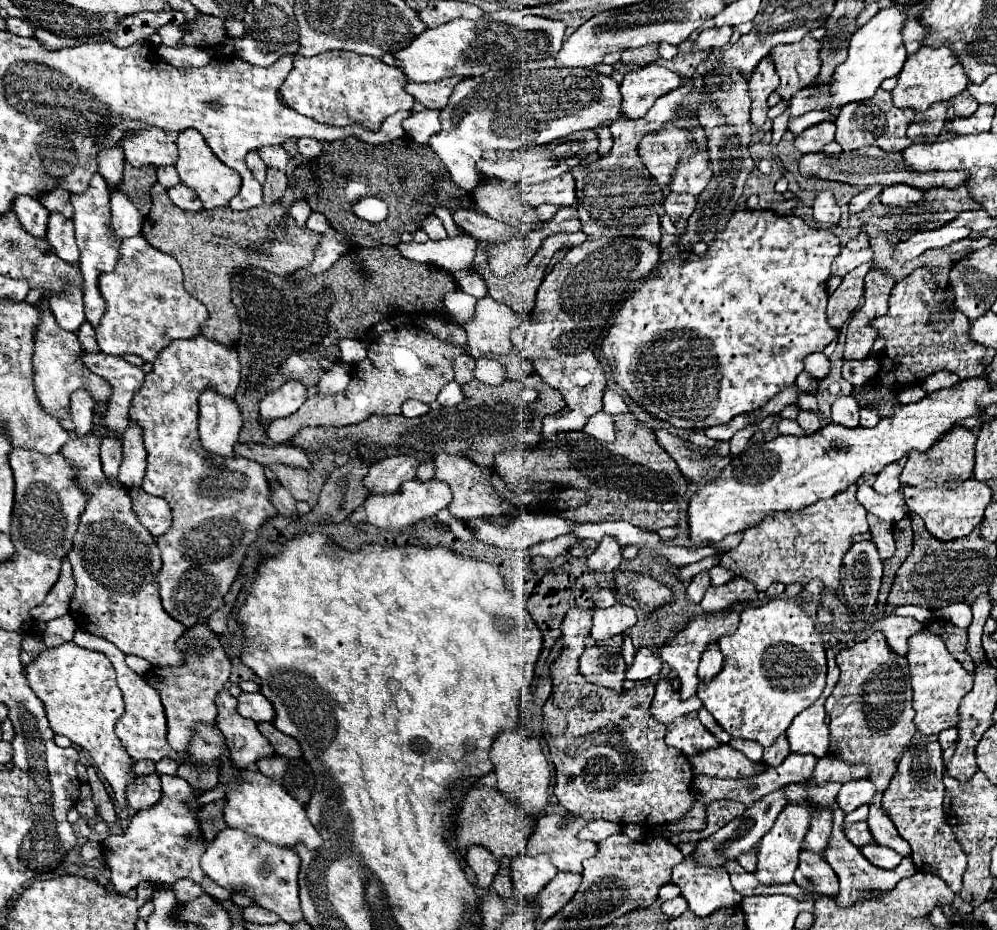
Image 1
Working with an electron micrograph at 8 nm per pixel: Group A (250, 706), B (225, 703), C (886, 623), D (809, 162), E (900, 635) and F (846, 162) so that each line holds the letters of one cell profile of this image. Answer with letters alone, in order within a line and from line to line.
A
B
C E
D F

